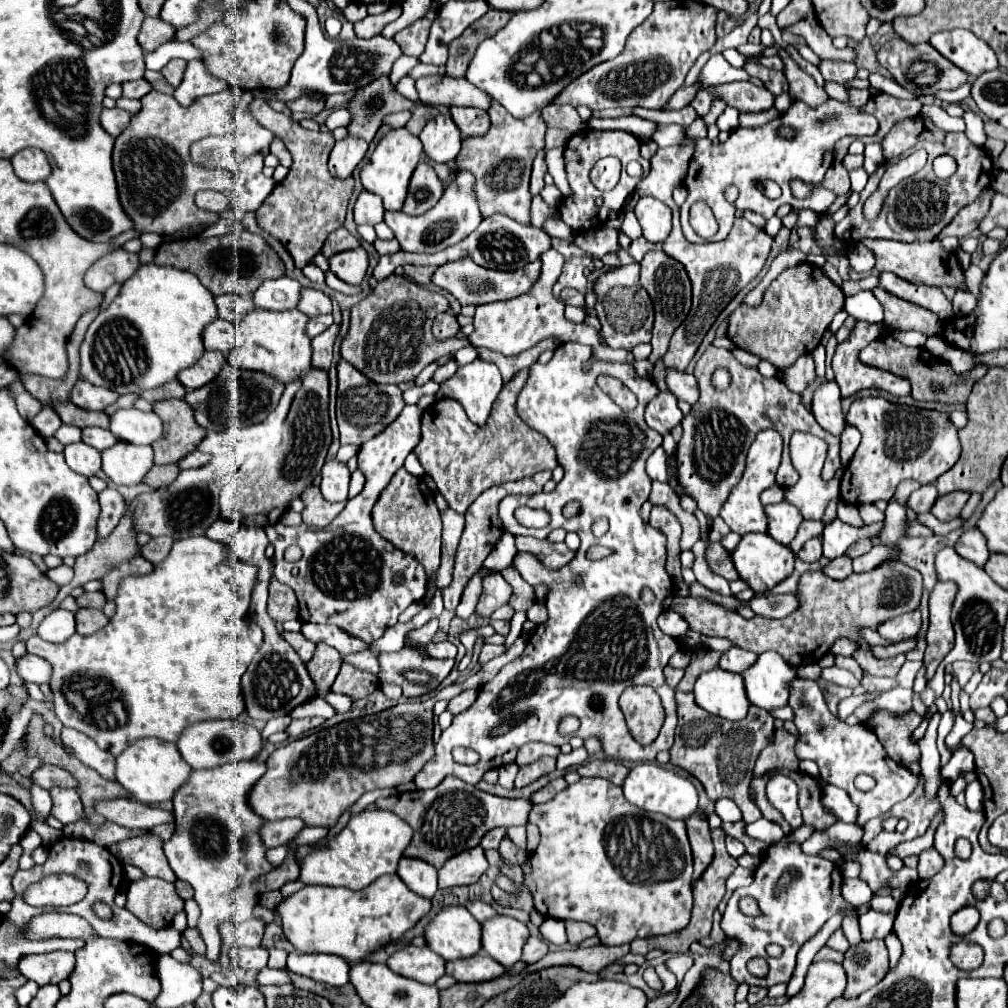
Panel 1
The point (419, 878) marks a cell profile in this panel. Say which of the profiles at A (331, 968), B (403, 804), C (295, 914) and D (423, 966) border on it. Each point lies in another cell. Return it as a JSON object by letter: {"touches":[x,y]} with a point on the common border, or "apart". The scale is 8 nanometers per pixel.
{"A":"apart","B":{"touches":[421,860]},"C":{"touches":[410,888]},"D":"apart"}

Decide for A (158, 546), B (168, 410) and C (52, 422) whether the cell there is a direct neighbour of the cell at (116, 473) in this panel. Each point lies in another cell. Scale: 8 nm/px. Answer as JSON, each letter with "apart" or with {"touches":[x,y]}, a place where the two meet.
{"A":"apart","B":{"touches":[153,454]},"C":"apart"}

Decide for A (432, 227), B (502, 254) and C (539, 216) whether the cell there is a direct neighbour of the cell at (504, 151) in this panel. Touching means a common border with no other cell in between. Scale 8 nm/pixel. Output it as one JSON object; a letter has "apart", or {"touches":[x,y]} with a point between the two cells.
{"A":{"touches":[473,187]},"B":{"touches":[508,216]},"C":{"touches":[530,210]}}

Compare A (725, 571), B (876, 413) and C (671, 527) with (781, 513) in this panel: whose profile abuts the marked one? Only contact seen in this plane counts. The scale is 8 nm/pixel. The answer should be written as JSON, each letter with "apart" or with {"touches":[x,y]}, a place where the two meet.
{"A":"apart","B":"apart","C":"apart"}

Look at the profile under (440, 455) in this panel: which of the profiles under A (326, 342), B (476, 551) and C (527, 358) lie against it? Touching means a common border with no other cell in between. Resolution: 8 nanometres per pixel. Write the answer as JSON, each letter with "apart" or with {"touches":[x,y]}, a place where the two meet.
{"A":"apart","B":{"touches":[506,482]},"C":{"touches":[515,375]}}

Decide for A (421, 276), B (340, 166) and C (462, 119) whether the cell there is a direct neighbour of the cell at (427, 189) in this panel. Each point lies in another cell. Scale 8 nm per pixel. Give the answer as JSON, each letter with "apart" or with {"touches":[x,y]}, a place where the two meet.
{"A":"apart","B":"apart","C":"apart"}

